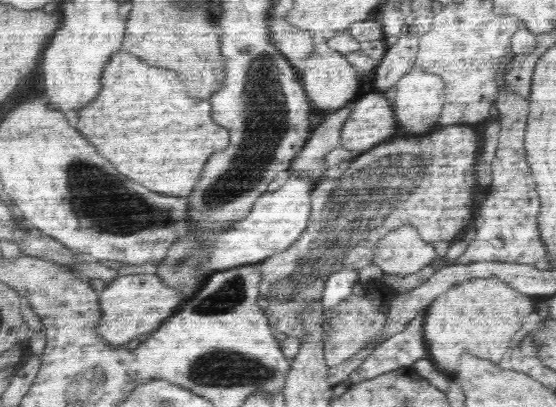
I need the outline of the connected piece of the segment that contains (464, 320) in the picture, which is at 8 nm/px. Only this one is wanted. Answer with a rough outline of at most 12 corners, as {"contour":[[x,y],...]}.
{"contour":[[496,277],[455,284],[426,311],[430,360],[500,363],[537,298]]}

